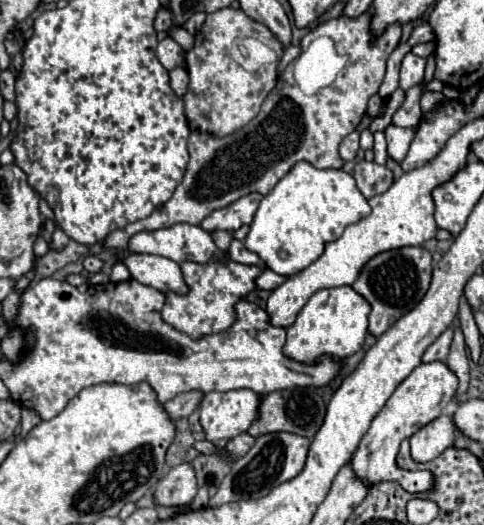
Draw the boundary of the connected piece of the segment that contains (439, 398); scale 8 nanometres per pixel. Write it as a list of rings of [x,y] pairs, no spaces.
[[[444,362],[420,364],[418,368],[414,368],[414,372],[402,384],[398,384],[394,394],[384,404],[384,408],[372,420],[370,430],[362,436],[356,452],[352,454],[350,466],[356,478],[362,480],[364,486],[390,480],[390,482],[398,482],[410,494],[428,492],[436,482],[434,474],[428,470],[404,470],[396,464],[396,456],[400,452],[402,440],[410,438],[414,432],[418,432],[422,426],[426,426],[428,422],[432,422],[442,414],[442,410],[454,398],[456,388],[458,388],[458,378],[446,368]]]

